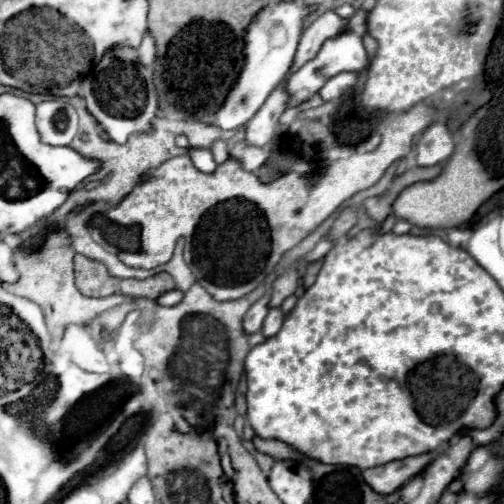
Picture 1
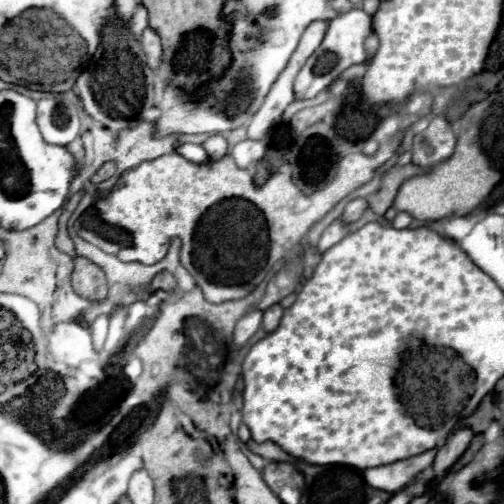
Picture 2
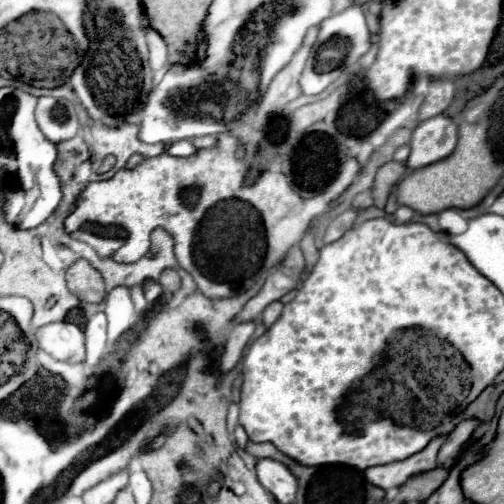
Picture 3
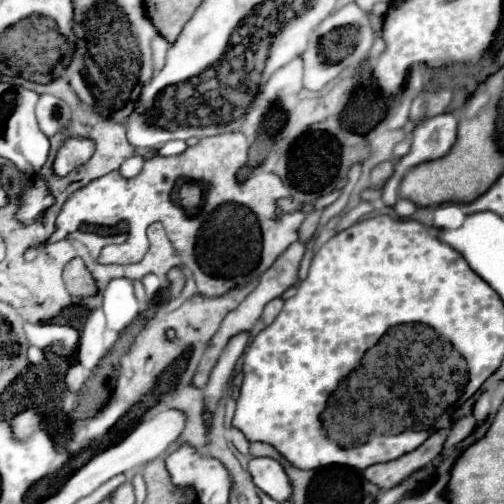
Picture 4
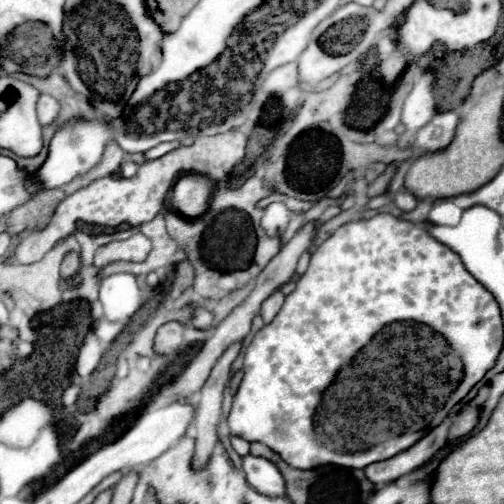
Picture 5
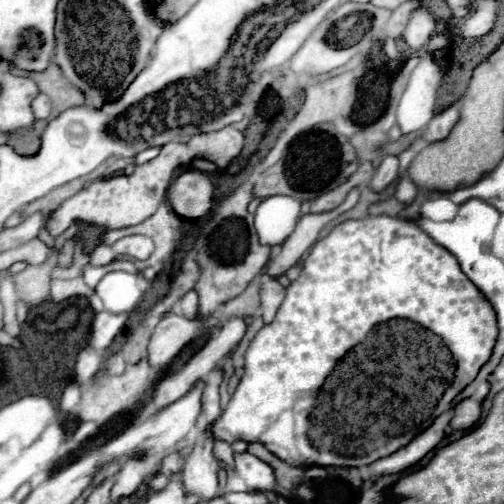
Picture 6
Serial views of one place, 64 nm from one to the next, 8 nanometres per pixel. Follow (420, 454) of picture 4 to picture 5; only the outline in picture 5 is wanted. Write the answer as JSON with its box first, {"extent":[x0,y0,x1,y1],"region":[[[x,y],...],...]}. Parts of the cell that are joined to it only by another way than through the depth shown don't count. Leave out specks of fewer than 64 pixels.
{"extent":[364,420,450,486],"region":[[[444,420],[440,426],[436,426],[432,432],[428,432],[428,436],[420,438],[412,448],[370,464],[368,468],[364,468],[368,480],[372,480],[372,484],[376,486],[384,486],[408,472],[412,472],[414,468],[422,466],[432,454],[436,454],[444,444],[446,444],[446,436],[448,436],[448,428],[450,428],[450,420]]]}

